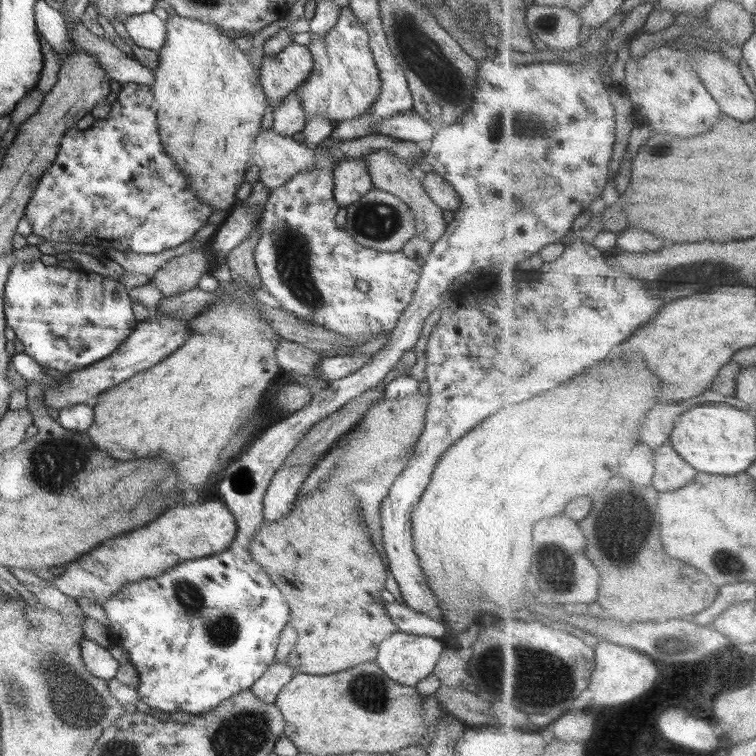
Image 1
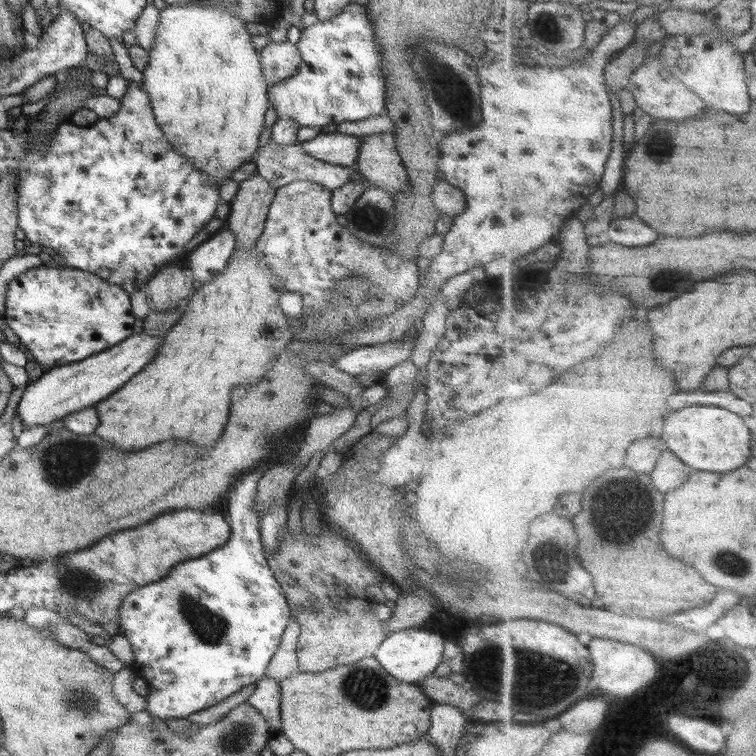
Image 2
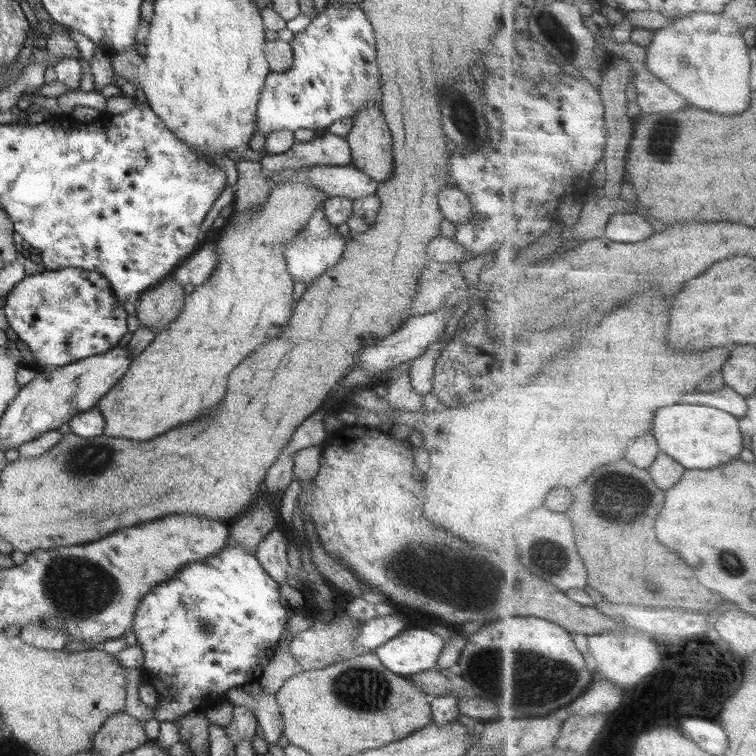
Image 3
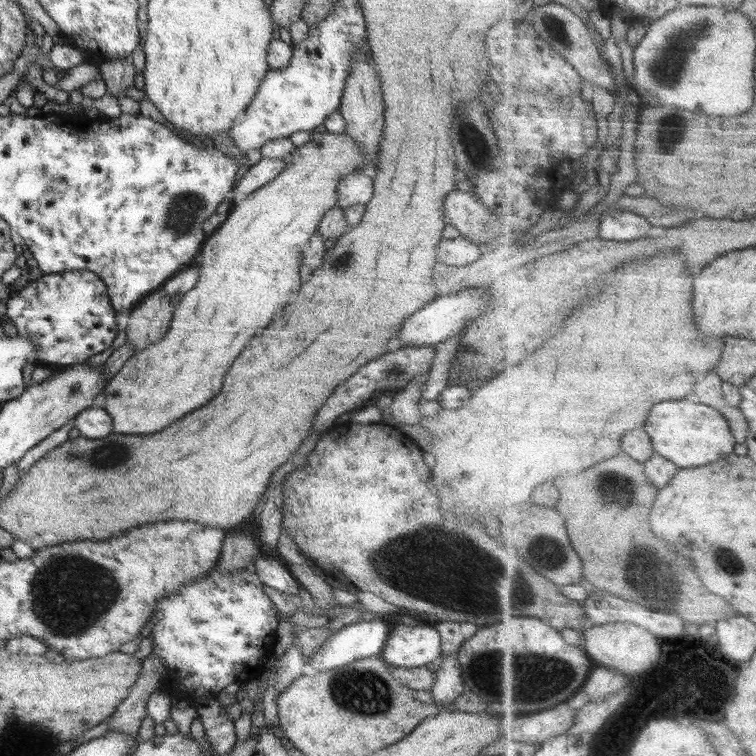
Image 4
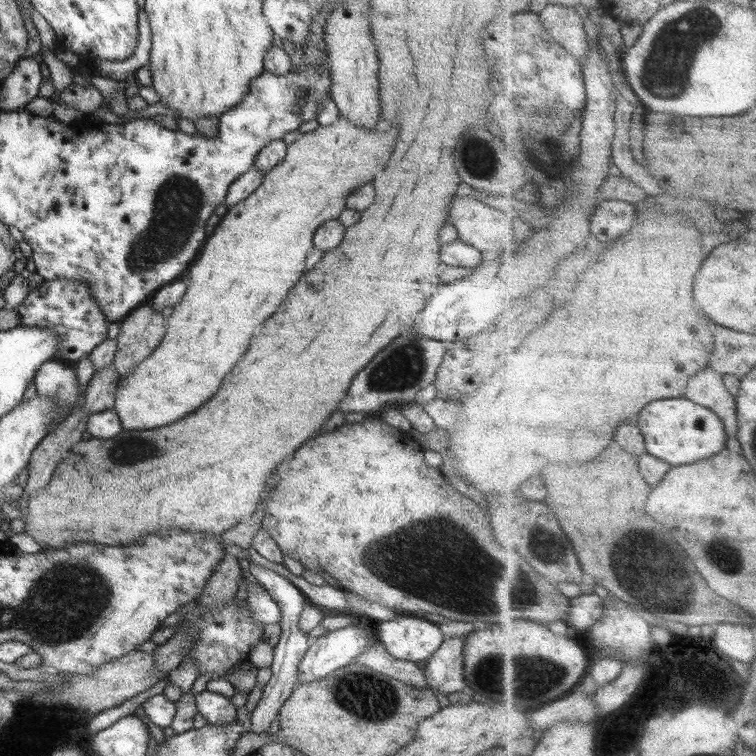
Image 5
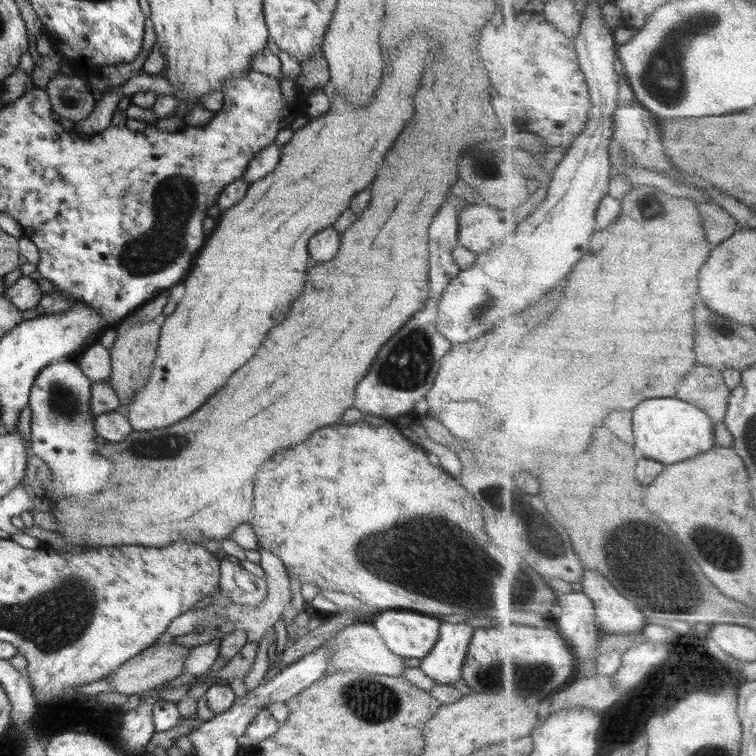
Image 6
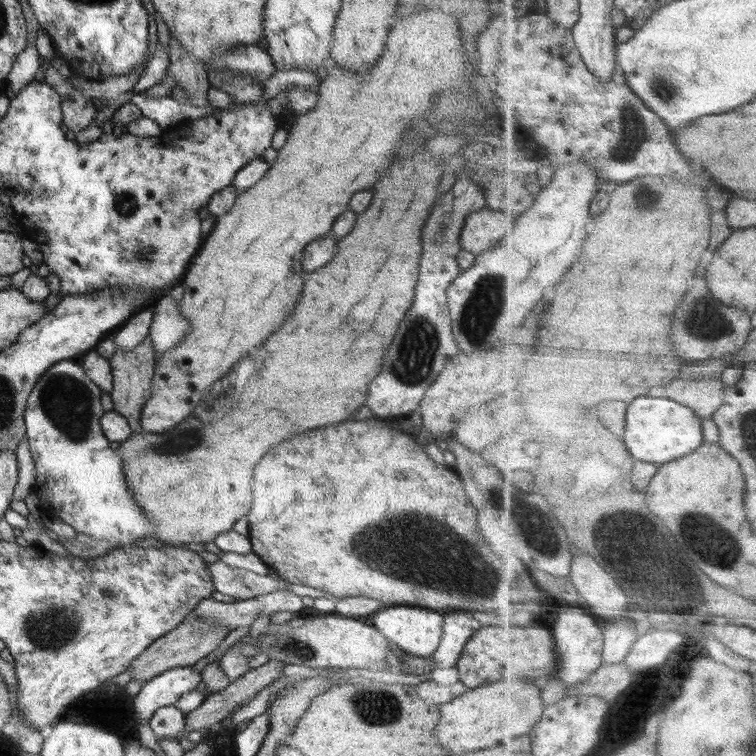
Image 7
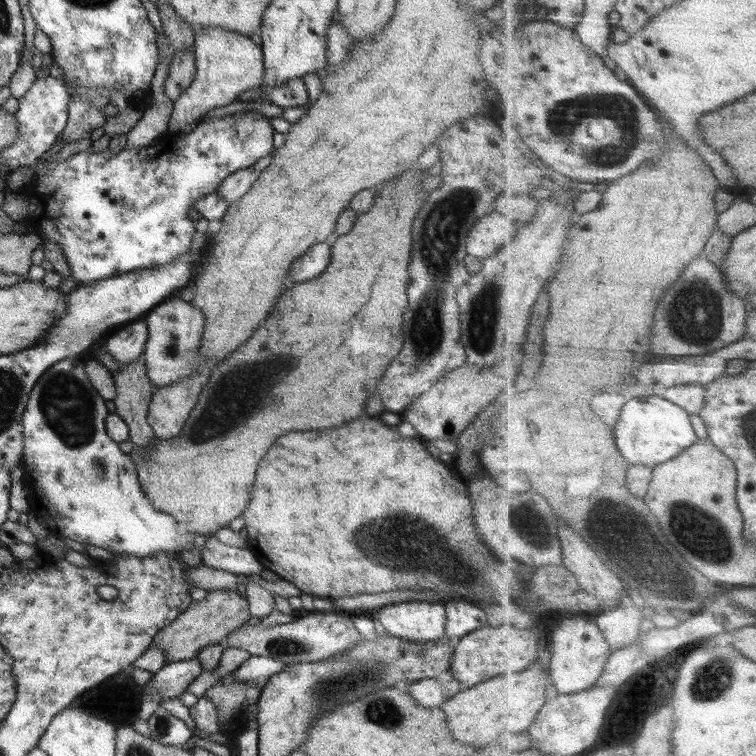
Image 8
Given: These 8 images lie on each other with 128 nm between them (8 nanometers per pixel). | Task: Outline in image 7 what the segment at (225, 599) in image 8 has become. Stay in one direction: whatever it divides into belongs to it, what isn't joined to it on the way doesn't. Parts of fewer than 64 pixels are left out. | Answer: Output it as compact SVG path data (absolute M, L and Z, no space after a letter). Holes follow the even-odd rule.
M191 614L176 628L160 636L140 656L132 660L131 666L127 669L130 679L140 682L150 682L152 678L164 674L173 668L192 667L199 660L207 657L211 652L218 649L222 641L229 635L230 630L224 626L206 624L204 620L198 620Z

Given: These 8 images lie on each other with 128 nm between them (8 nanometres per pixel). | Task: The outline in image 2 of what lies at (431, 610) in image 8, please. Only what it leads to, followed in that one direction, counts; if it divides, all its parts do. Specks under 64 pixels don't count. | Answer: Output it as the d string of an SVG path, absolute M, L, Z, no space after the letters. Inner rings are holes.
M420 628L394 632L380 644L374 658L388 672L388 675L396 680L418 685L424 678L434 674L437 666L443 661L445 638L436 633L436 630Z

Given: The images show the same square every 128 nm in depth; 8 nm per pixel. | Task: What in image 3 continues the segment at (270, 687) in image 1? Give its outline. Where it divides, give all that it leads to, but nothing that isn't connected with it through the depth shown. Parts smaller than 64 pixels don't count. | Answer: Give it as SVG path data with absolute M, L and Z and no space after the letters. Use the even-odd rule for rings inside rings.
M242 687L230 688L227 699L234 702L234 705L244 705L249 708L258 719L266 743L278 745L284 728L281 708L276 702L276 694L264 693L264 690L262 693L253 698Z

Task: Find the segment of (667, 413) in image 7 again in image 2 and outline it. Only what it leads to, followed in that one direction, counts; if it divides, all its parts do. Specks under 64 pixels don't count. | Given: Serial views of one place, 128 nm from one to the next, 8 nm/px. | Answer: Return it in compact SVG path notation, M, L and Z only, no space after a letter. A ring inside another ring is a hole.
M687 406L668 415L664 440L668 442L667 448L698 471L732 472L746 466L752 458L752 432L747 425L749 420L719 406Z

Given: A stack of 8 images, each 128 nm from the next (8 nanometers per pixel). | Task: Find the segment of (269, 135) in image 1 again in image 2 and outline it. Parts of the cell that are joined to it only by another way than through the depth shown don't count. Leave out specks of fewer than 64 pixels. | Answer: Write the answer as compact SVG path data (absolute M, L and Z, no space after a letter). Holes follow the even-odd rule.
M270 140L265 146L258 146L253 162L256 164L258 174L268 181L275 189L286 186L296 180L309 180L323 186L326 190L336 190L351 180L361 180L361 184L366 188L372 186L366 179L358 174L354 167L335 166L312 158L312 156L304 153L300 144L295 143L288 146L280 146Z

